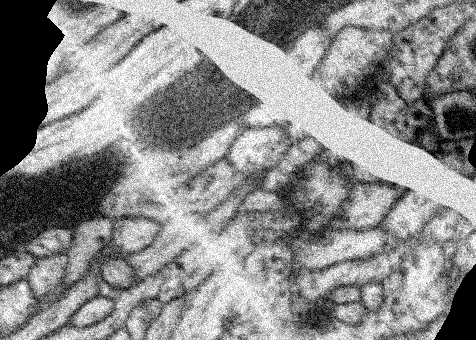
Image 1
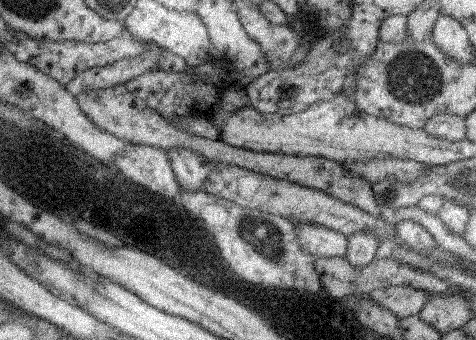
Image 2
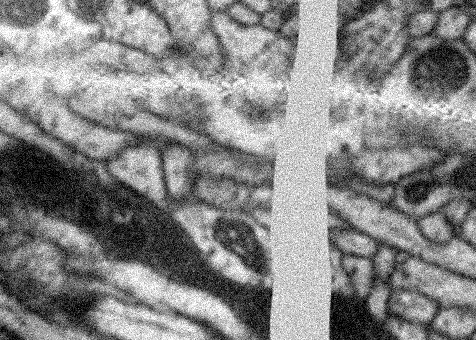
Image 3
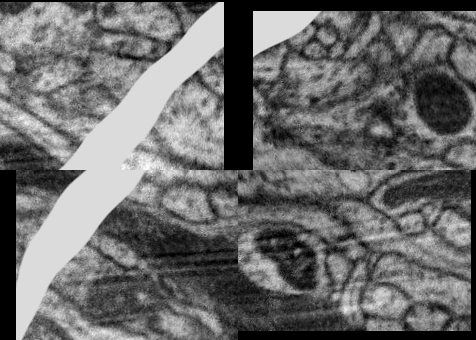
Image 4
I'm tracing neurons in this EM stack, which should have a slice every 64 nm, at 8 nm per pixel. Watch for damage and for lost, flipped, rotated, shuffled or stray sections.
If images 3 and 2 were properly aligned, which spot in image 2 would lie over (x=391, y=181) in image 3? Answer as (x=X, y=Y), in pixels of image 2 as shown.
(x=362, y=183)

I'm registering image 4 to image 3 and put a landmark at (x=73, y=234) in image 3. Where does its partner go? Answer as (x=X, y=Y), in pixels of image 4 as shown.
(x=115, y=244)

